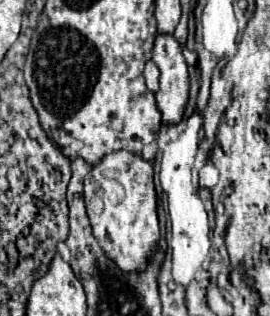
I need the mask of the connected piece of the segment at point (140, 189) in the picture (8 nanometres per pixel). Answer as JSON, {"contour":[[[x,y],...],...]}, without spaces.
{"contour":[[[124,149],[104,155],[84,177],[84,201],[94,237],[122,271],[142,271],[146,259],[156,251],[160,227],[152,179],[154,171],[150,161]]]}

